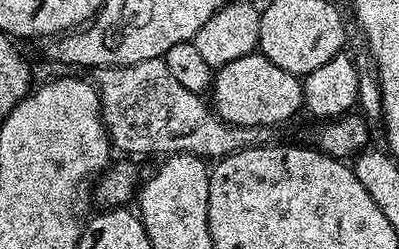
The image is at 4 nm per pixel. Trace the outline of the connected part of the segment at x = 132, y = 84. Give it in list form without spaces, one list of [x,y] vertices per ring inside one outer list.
[[[158,59],[96,70],[95,81],[101,95],[101,122],[116,152],[118,149],[121,155],[190,153],[202,159],[220,159],[244,149],[263,149],[278,140],[278,130],[272,125],[231,125],[218,117],[202,94],[192,93],[179,83],[178,74],[169,70],[167,62]]]

